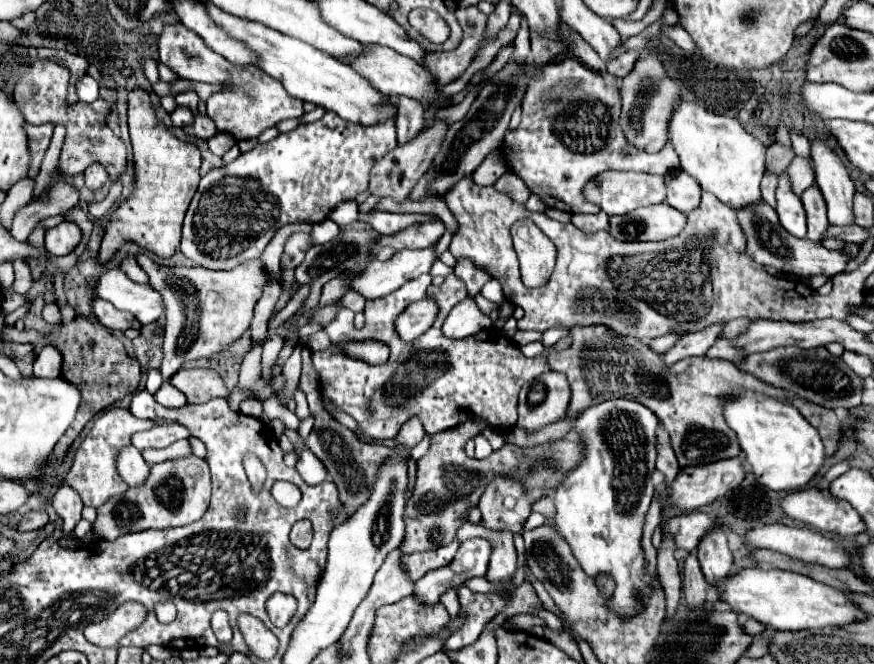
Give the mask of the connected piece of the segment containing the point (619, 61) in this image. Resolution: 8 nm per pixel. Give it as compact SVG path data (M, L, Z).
M625 51L625 53L621 53L621 55L617 55L609 61L609 73L621 79L621 77L631 73L635 61L637 61L637 53L635 51Z

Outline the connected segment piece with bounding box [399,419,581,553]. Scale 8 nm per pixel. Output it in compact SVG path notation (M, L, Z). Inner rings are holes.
M474 419L459 425L457 429L449 429L445 433L437 433L431 437L429 451L417 461L417 485L411 499L407 499L405 505L405 537L403 543L399 545L403 553L429 551L451 543L457 529L467 521L469 509L479 503L483 489L495 475L509 473L515 477L517 475L523 477L537 459L547 459L555 463L559 471L569 473L569 469L573 469L573 465L581 461L581 437L576 429L567 435L567 439L559 439L549 447L537 445L537 447L521 449L517 445L505 443L499 451L493 451L489 459L483 461L469 459L465 455L465 443L477 436L478 432L489 427L491 426L487 421Z

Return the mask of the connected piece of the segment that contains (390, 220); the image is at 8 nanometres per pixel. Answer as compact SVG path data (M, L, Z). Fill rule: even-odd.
M373 211L369 215L359 215L357 221L359 223L365 223L369 227L373 227L375 231L383 233L383 235L393 235L409 225L415 225L415 223L423 223L423 221L429 221L429 219L435 219L435 215L423 215L423 213L387 213L387 211Z

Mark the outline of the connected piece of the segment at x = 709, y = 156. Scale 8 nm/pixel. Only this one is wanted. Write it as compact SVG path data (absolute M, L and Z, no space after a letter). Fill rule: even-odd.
M681 101L669 121L669 139L681 159L681 169L695 177L703 191L713 193L735 211L761 201L759 183L765 171L765 145L749 135L737 119L713 115L695 103Z

